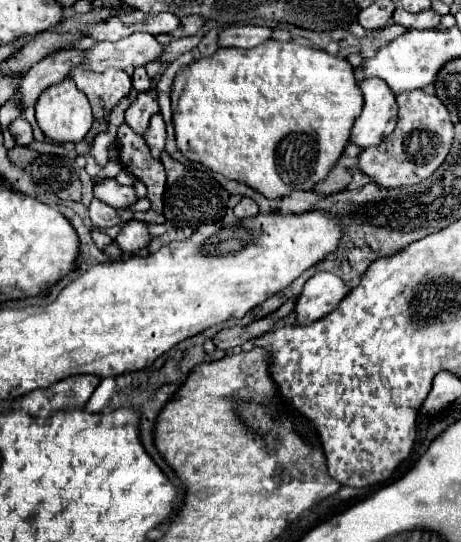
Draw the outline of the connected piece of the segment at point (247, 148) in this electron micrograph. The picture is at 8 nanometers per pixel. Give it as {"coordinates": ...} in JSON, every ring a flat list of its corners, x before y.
{"coordinates":[[267,40,255,48,249,50,239,50,239,48,219,48,213,56,209,58,199,58,193,64,185,66,185,70,181,72,183,76,187,76,187,84,177,100,177,106,173,108,173,124,175,124,175,136,177,136,177,148,181,148,181,154,191,160,191,162,199,162,203,166,207,166,213,172,223,174,229,180,237,180,247,184,249,188,261,192,265,198,285,198,291,192,297,190,313,190,315,184,319,184,335,166,335,162,341,158,347,142,349,142,349,134,353,128,353,122,359,118,361,110,363,110,363,94,361,88,355,80,353,74,353,66,339,56,331,56,325,50,319,48,311,48,311,46,301,46,295,42,277,42,277,40]]}

